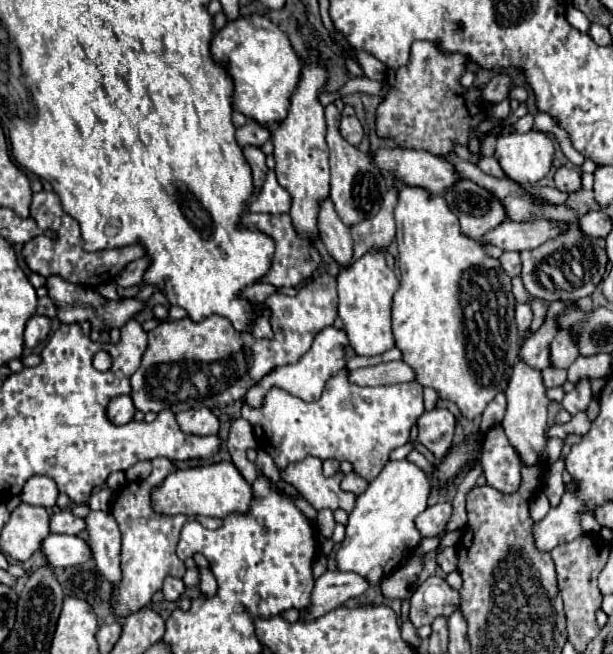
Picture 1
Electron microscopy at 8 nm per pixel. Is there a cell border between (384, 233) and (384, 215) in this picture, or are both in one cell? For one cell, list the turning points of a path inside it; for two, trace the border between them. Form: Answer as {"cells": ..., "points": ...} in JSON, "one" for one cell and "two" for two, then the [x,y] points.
{"cells":"one","points":[[386,224]]}

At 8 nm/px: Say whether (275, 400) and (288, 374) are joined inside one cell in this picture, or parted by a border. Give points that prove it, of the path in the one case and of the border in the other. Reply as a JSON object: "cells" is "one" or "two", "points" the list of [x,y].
{"cells":"two","points":[[248,402],[248,405],[252,407],[260,407],[265,394],[273,386],[280,387],[280,389],[284,389],[290,395],[306,401]]}

